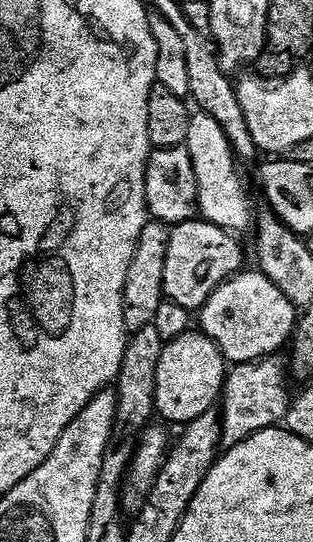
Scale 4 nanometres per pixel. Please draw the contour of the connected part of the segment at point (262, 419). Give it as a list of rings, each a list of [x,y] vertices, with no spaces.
[[[282,357],[260,358],[258,362],[241,362],[227,371],[221,395],[221,417],[223,419],[223,446],[240,446],[257,432],[278,427],[284,421],[293,401],[287,391],[289,370]]]

